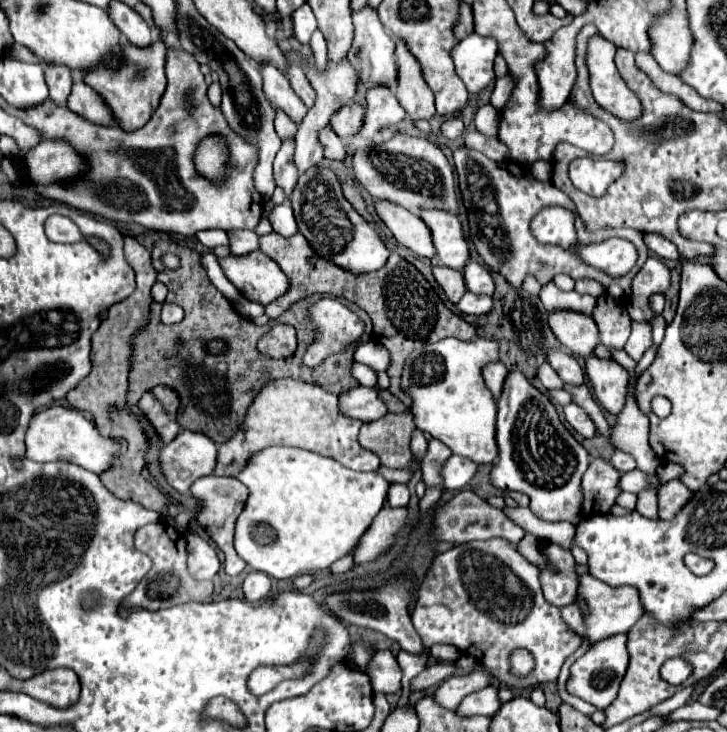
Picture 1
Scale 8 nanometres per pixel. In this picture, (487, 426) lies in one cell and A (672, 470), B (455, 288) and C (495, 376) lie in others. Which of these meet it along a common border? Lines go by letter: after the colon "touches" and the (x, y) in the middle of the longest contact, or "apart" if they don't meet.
A: apart
B: apart
C: touches (484, 380)

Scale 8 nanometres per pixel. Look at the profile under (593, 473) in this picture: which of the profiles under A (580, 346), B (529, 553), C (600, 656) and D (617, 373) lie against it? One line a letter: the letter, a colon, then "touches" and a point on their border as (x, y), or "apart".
A: apart
B: apart
C: apart
D: apart

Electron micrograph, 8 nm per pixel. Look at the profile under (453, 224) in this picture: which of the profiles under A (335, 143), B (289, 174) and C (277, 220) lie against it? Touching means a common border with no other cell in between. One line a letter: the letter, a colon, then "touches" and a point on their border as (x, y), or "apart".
A: apart
B: apart
C: apart

